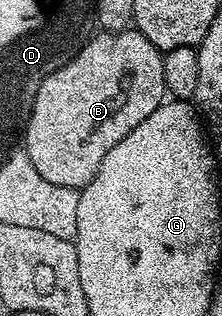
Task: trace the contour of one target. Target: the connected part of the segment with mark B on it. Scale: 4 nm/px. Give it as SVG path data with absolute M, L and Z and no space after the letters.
M129 27L123 31L104 31L93 36L78 51L70 63L66 63L58 71L54 71L44 81L39 100L34 103L35 117L32 120L30 156L34 167L38 167L38 175L42 179L50 179L50 183L58 183L58 187L70 187L81 190L94 179L98 167L102 167L102 159L117 143L122 143L142 119L154 115L154 111L166 100L161 50L146 39L146 35Z

